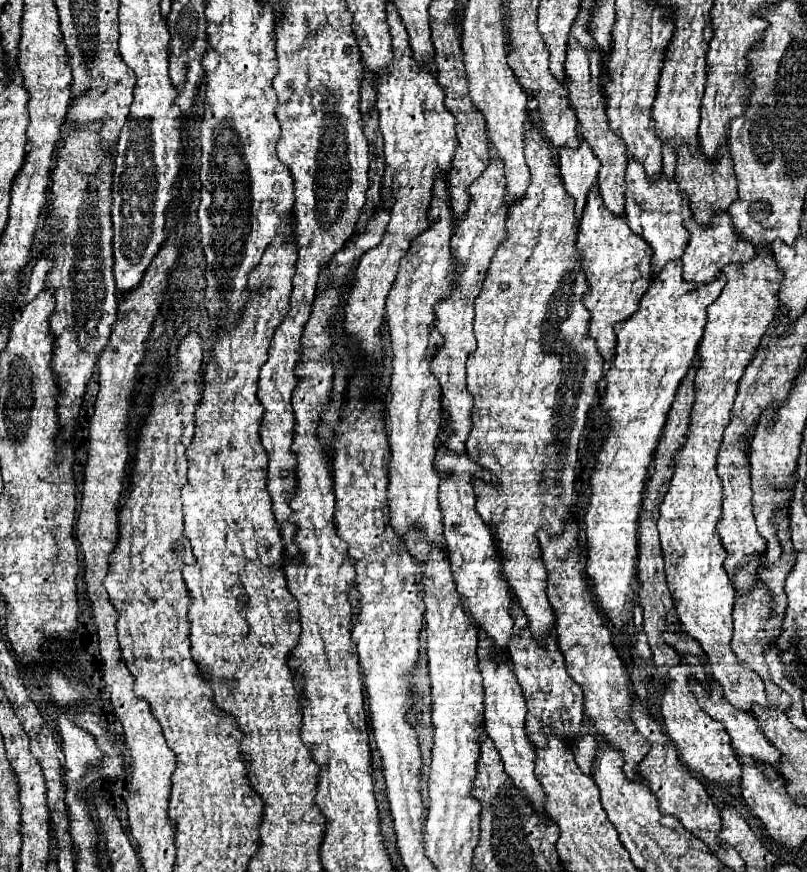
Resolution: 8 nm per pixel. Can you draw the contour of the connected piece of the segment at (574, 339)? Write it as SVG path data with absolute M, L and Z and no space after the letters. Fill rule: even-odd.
M527 121L527 145L525 145L525 157L527 157L527 165L531 171L531 183L527 187L527 195L515 203L515 207L511 207L509 217L507 217L507 239L499 245L497 253L491 259L491 267L485 275L483 281L483 289L479 293L479 297L475 299L475 337L477 337L477 349L469 355L467 359L467 389L475 399L475 407L473 407L473 427L467 439L467 457L471 461L475 461L477 465L481 465L483 469L493 473L493 481L481 481L481 479L473 479L473 491L477 497L475 509L481 515L481 519L489 525L489 529L493 531L493 537L497 541L497 551L501 557L501 577L507 581L507 585L511 587L513 597L517 599L517 603L521 605L523 613L529 619L529 629L533 633L533 637L543 643L547 641L549 635L553 635L553 627L555 627L555 611L551 607L551 603L547 601L545 595L545 567L541 563L541 553L539 553L539 543L537 543L537 531L545 531L551 535L561 535L569 523L569 515L573 511L573 503L575 503L575 475L577 475L577 465L579 465L579 441L581 441L581 433L587 421L587 411L595 399L597 393L597 381L603 375L603 359L601 355L595 351L595 341L587 339L587 319L591 317L589 311L585 311L583 307L583 291L587 289L587 283L583 279L583 271L579 269L579 253L575 247L577 241L577 225L575 225L575 217L573 217L573 199L563 191L561 179L559 179L559 171L551 161L551 145L547 145L547 141L543 139L541 131L531 125ZM573 289L581 289L581 295L577 295Z

